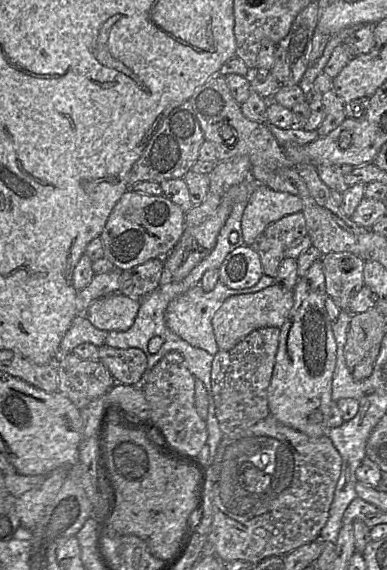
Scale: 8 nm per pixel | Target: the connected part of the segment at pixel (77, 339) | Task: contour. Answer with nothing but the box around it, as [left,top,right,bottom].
[60,316,107,354]

